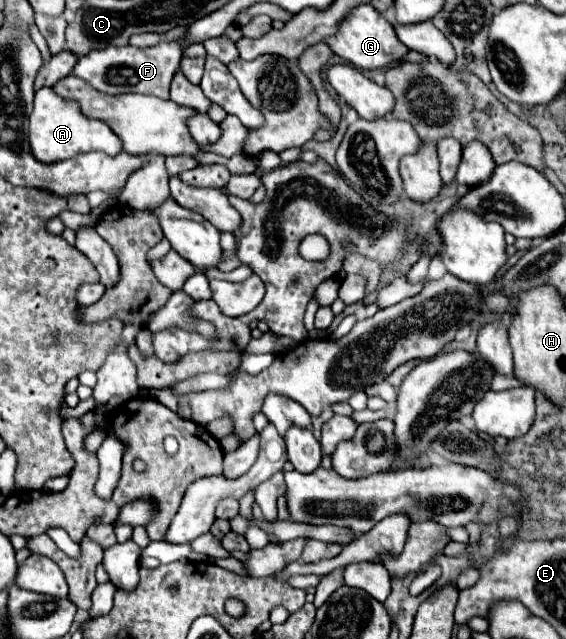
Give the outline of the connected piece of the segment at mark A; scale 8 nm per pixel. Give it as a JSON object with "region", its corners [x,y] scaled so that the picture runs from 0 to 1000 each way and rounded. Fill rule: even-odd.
{"region":[[[71,139],[60,152],[60,174],[53,180],[49,221],[60,249],[71,255],[102,255],[155,236],[187,236],[191,243],[205,243],[216,236],[212,218],[177,189],[155,189],[127,158],[113,158],[99,152],[92,139]]]}

